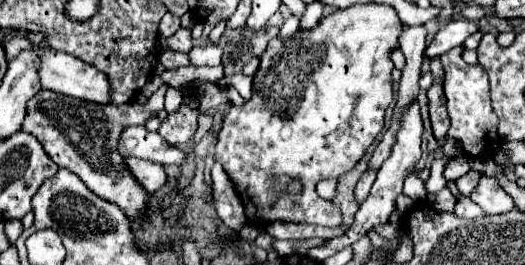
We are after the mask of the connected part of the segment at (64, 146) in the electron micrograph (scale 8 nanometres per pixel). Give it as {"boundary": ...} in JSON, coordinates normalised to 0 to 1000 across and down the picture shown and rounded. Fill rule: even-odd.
{"boundary":[[[318,325],[303,332],[276,392],[242,385],[234,400],[181,400],[177,385],[120,362],[97,340],[78,340],[51,385],[51,430],[44,453],[44,491],[67,506],[82,543],[86,574],[109,626],[143,649],[162,702],[196,755],[223,770],[234,808],[257,838],[269,838],[284,792],[288,732],[253,672],[238,589],[227,574],[227,521],[242,475],[276,475],[276,460],[310,415],[310,355]]]}

